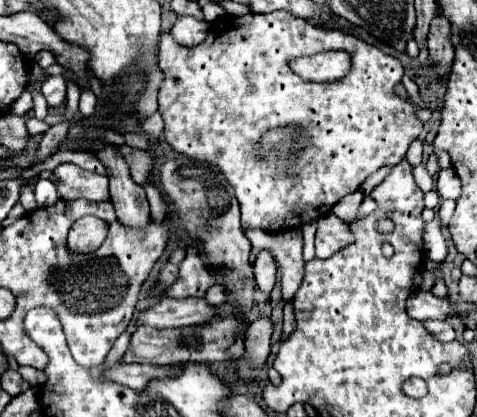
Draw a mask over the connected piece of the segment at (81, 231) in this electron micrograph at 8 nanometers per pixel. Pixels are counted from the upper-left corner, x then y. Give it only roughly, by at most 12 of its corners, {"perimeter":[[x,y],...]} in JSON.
{"perimeter":[[79,218],[71,230],[71,252],[95,252],[107,236],[99,218]]}

